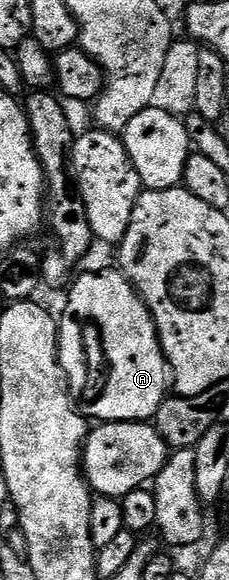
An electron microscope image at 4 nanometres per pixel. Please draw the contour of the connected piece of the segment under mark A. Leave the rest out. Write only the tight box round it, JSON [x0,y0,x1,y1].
[65,270,169,421]

